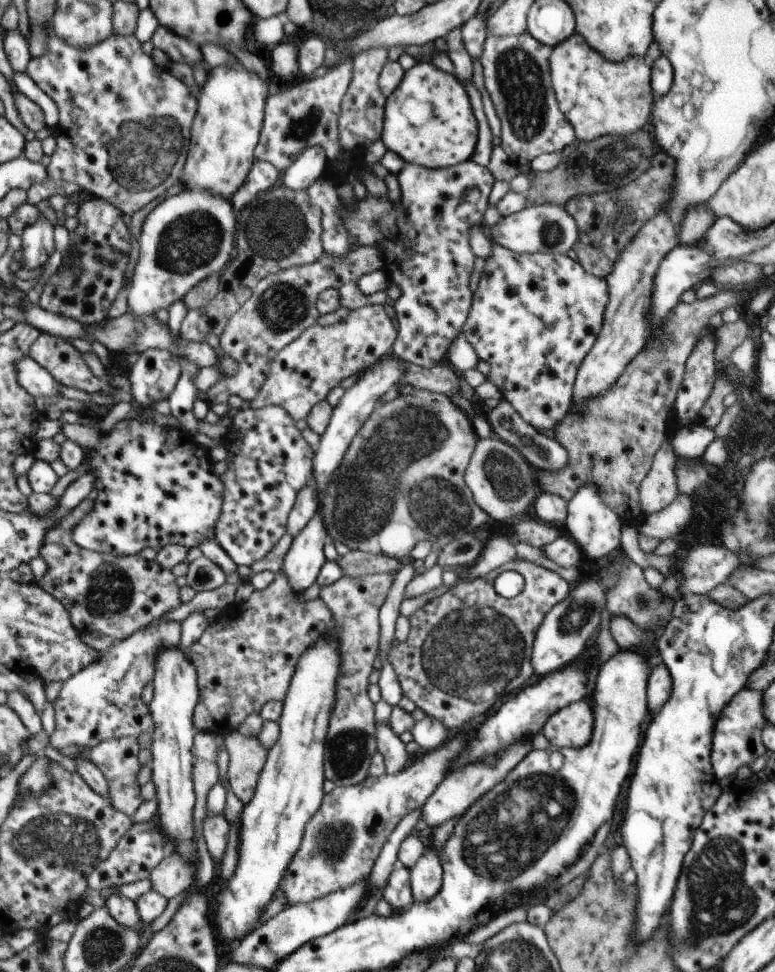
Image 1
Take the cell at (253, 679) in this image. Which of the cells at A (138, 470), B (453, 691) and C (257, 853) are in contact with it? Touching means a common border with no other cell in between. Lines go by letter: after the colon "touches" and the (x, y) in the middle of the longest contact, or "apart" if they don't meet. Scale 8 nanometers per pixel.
A: apart
B: apart
C: touches (297, 663)

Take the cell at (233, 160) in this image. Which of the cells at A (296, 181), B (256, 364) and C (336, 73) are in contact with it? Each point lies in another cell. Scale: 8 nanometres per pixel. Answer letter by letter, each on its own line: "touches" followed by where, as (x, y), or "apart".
A: apart
B: apart
C: touches (260, 129)

